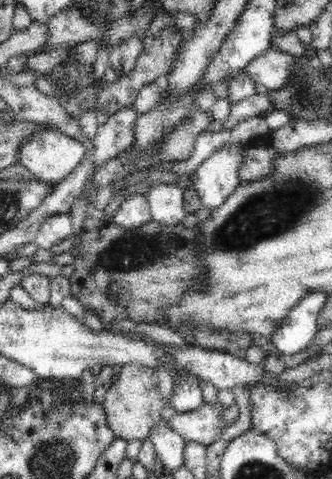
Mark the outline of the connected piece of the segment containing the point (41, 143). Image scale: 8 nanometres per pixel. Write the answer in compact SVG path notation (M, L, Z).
M43 129L21 143L18 164L25 166L35 179L57 184L81 164L80 160L84 157L88 146L89 143L69 138L57 129Z

